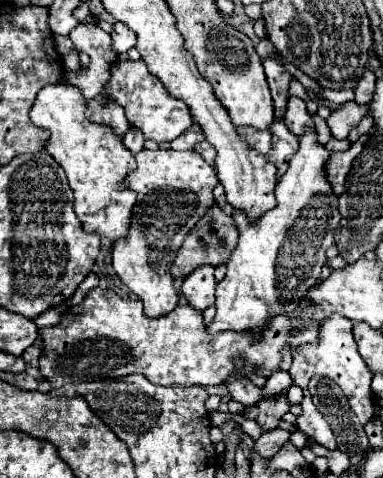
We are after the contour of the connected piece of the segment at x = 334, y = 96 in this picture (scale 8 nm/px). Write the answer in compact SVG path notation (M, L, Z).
M323 90L323 96L325 96L327 102L339 106L343 102L353 100L353 90Z

